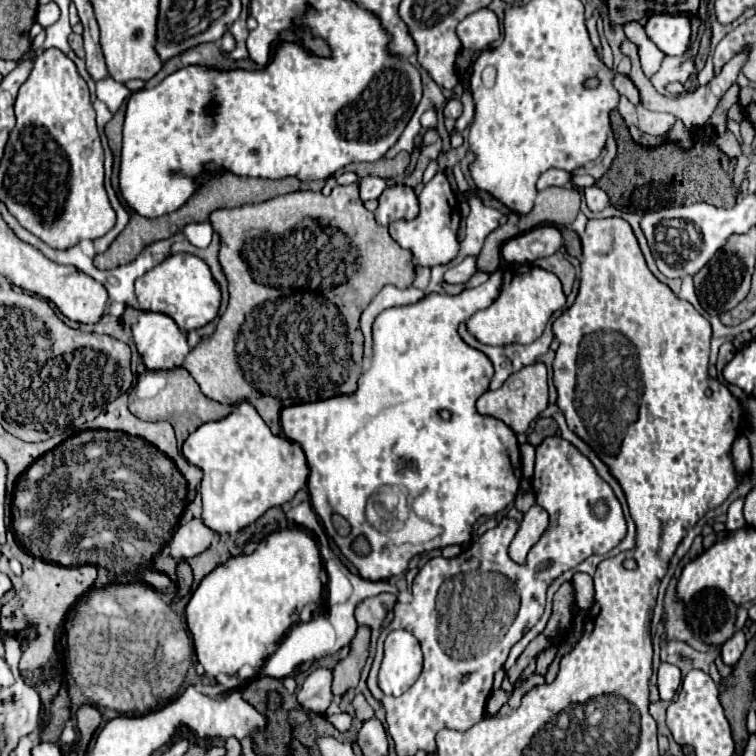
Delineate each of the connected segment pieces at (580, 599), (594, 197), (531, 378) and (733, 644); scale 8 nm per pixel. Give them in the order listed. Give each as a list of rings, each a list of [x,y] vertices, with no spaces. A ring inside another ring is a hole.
[[[576,572],[572,578],[574,592],[576,592],[576,604],[578,608],[590,608],[594,602],[594,584],[592,578],[584,572]]]
[[[598,186],[584,188],[584,198],[586,198],[588,208],[592,212],[602,212],[608,206],[608,194],[602,188],[598,188]]]
[[[534,362],[532,366],[526,366],[524,370],[512,374],[500,390],[486,390],[478,402],[478,412],[484,416],[492,416],[508,424],[516,434],[528,432],[530,424],[538,418],[538,414],[548,406],[548,370],[542,362]]]
[[[736,630],[734,636],[732,636],[728,642],[722,644],[722,660],[724,660],[724,664],[734,666],[734,664],[740,660],[744,648],[746,648],[744,632],[742,632],[742,630]]]

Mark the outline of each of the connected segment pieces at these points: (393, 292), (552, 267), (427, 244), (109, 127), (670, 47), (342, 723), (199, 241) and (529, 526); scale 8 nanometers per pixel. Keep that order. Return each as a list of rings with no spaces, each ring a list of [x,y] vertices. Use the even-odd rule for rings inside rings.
[[[384,286],[376,296],[374,300],[368,304],[368,308],[362,312],[362,320],[360,320],[360,328],[362,328],[362,334],[366,338],[364,342],[364,370],[370,366],[372,362],[372,324],[374,324],[374,318],[386,310],[386,308],[394,308],[394,306],[406,306],[406,304],[414,304],[418,302],[420,298],[424,298],[424,292],[410,286],[410,288],[396,288],[396,286]]]
[[[556,252],[556,254],[548,256],[548,258],[540,258],[540,262],[534,262],[534,264],[540,266],[540,268],[546,268],[546,270],[550,270],[550,272],[554,272],[554,274],[560,278],[560,282],[562,282],[564,294],[566,294],[566,296],[570,294],[570,290],[572,290],[572,286],[574,286],[574,280],[576,280],[576,270],[574,270],[574,266],[564,258],[562,252]]]
[[[438,172],[420,192],[420,214],[416,220],[398,220],[390,224],[390,236],[406,250],[410,250],[420,266],[438,266],[438,264],[450,264],[460,250],[458,244],[458,226],[460,226],[460,202],[454,196],[448,178],[444,172]]]
[[[120,108],[112,120],[106,124],[106,136],[108,136],[108,144],[114,152],[114,158],[118,160],[120,156],[120,142],[122,142],[122,122],[124,122],[124,108]]]
[[[650,14],[644,30],[666,56],[682,56],[692,38],[692,22],[686,14]]]
[[[340,712],[340,714],[332,714],[332,716],[328,716],[328,720],[340,730],[340,732],[346,732],[348,728],[350,728],[350,722],[352,722],[352,718],[346,714],[346,712]]]
[[[198,222],[198,224],[184,226],[182,234],[188,238],[190,244],[194,244],[198,248],[206,248],[210,244],[210,240],[212,240],[214,230],[212,230],[212,226],[208,222]]]
[[[534,504],[522,518],[520,522],[520,530],[514,536],[512,544],[510,544],[510,558],[514,562],[524,564],[528,552],[532,550],[532,546],[540,540],[540,536],[544,534],[544,530],[548,528],[548,512]]]

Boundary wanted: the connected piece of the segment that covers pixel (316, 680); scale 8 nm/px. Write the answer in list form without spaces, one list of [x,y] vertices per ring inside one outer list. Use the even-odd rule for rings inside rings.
[[[328,668],[314,670],[304,680],[304,684],[298,692],[298,702],[302,704],[302,708],[312,710],[312,712],[326,712],[326,708],[332,702],[330,682],[332,682],[332,672]]]

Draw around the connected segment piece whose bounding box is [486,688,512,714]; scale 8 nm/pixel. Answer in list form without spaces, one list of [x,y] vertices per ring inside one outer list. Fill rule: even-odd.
[[[500,688],[500,690],[494,690],[494,692],[490,694],[488,706],[486,706],[488,712],[492,712],[492,714],[498,712],[498,710],[500,710],[508,700],[510,700],[510,696],[512,696],[512,692],[506,692],[506,690],[502,690],[502,688]]]

